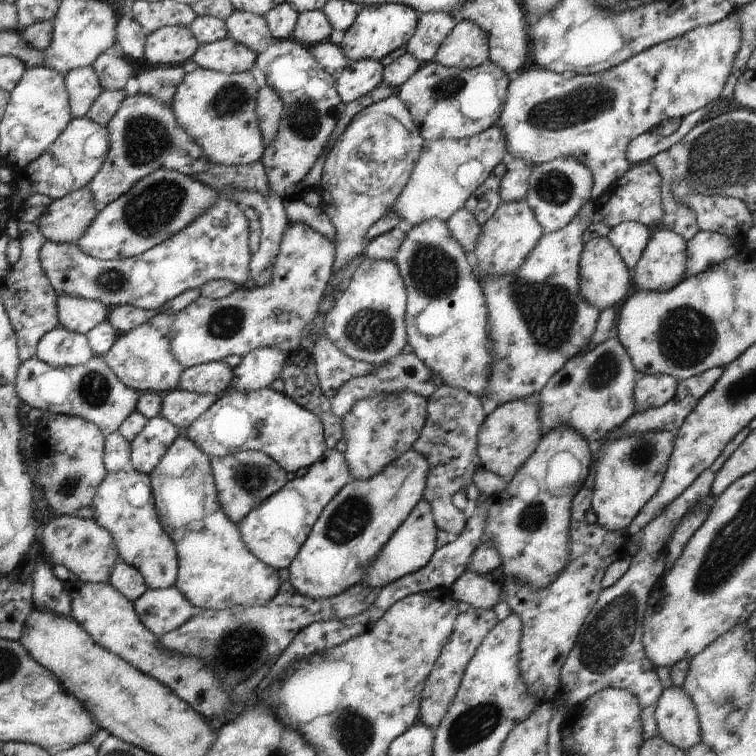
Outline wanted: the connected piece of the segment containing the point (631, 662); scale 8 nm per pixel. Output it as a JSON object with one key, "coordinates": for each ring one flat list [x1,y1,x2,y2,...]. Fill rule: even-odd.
{"coordinates":[[748,427,741,430,722,450,722,454,714,461,714,464,707,468,694,480,690,487,686,488,678,498,663,508,662,514,654,518,646,528,640,532,640,550,632,555,630,568,626,574,608,588,604,588,594,603,590,614,586,616,578,640,574,648,568,653,565,663,562,665,559,693,561,699,566,702,569,709,582,704,586,698,596,694,602,688,618,688,630,691,638,699,640,712,640,722,642,722,642,738,644,741,659,736,656,726,655,710,656,703,664,688,660,684,656,674,656,665,646,656,644,645,642,644,642,634,644,633,644,618,650,601,651,590,665,570,668,544,672,540,672,533,676,530,676,525,681,518,704,498,711,495,711,486,715,479,715,474,722,468,722,465,732,453,744,442,750,434]]}

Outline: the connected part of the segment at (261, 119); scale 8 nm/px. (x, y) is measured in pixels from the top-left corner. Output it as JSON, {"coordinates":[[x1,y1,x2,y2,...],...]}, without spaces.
{"coordinates":[[268,85,260,88,256,99,256,114,265,146,274,142,283,110,284,104,282,104,282,98,277,92,274,92]]}

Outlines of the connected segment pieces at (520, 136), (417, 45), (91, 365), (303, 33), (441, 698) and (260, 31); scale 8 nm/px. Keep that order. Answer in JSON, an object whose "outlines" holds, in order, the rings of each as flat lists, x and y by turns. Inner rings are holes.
{"outlines":[[[735,8,724,20,716,24,695,28,690,32,642,51,614,68,591,75,563,75,551,70,537,68,520,71,511,77,504,102,504,110,496,122,504,130,507,158,522,158,532,165,542,164,574,156,592,172,593,189,591,201,608,190,632,165,626,158,628,144,650,132,664,120,684,118,698,108,721,97,726,81,732,74,734,60,740,52,740,8]],[[428,12,419,15,416,30,406,44,406,52,422,64,433,61,444,37,456,26,456,17,447,12]],[[96,354,86,364,75,367,56,368,35,356,22,361,16,376,16,392,21,402,32,408,39,408,42,412,79,416,93,422,104,435,119,430,122,422,137,410,140,395,140,392,120,382,103,357]],[[306,11,299,13,292,37,309,48,328,41,332,29,324,12]],[[470,607,463,613,459,613,455,620,455,627,450,635,448,643,444,645,442,654,437,658,435,667,428,675,426,686,422,691,422,700,420,701,420,708,418,714,418,722,424,724,426,728,430,728,432,732,440,726,444,714,448,712,448,707,454,700,458,686,462,682,462,676,470,659,474,656,476,649,482,640,488,636,488,633,494,626,498,624,496,613,493,610,484,610]],[[234,11,225,20,228,37,258,52,260,46,270,46,275,39,268,28,266,19,248,11]]]}

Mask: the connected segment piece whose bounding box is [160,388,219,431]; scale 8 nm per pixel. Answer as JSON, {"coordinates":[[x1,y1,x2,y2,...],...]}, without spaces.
{"coordinates":[[180,388,169,390,162,395,160,416,183,431,202,416,218,397,219,395,198,394]]}

